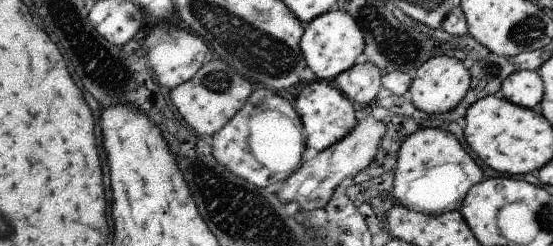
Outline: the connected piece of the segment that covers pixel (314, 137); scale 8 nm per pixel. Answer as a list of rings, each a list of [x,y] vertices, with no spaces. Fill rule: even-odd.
[[[326,80],[309,83],[299,93],[294,109],[305,124],[306,143],[318,152],[338,143],[357,126],[359,109],[338,87],[334,88]]]

